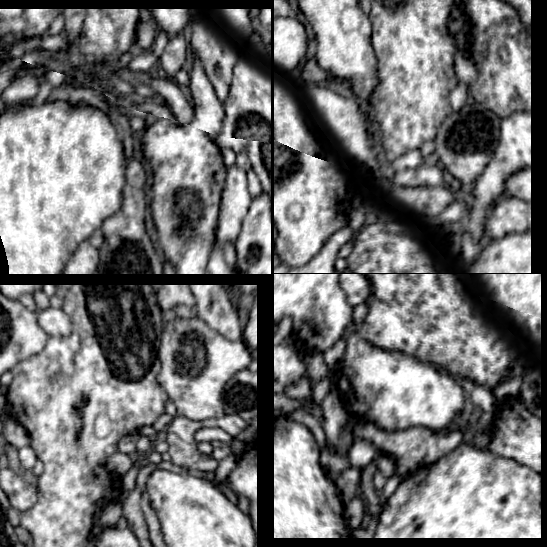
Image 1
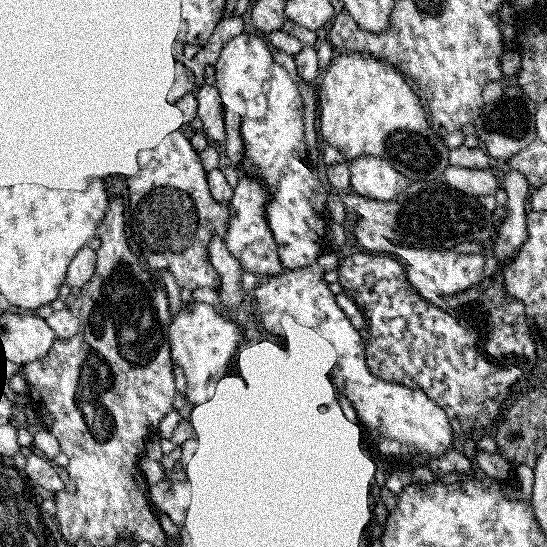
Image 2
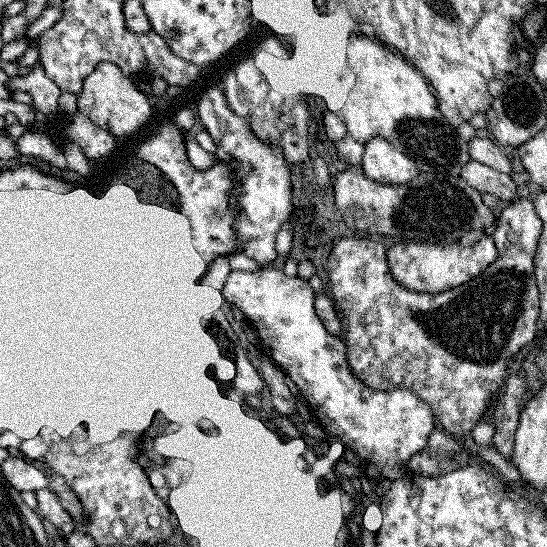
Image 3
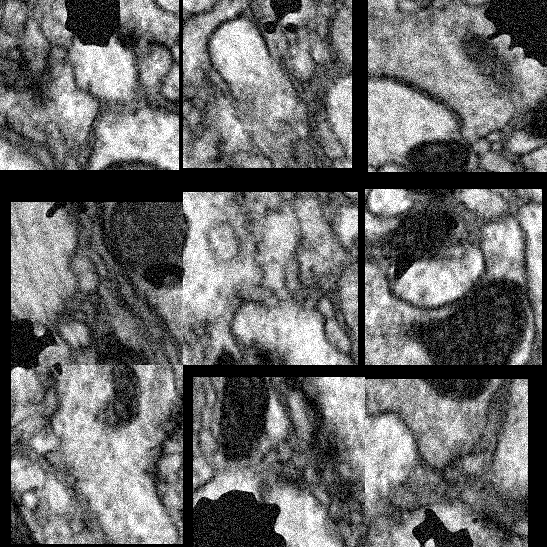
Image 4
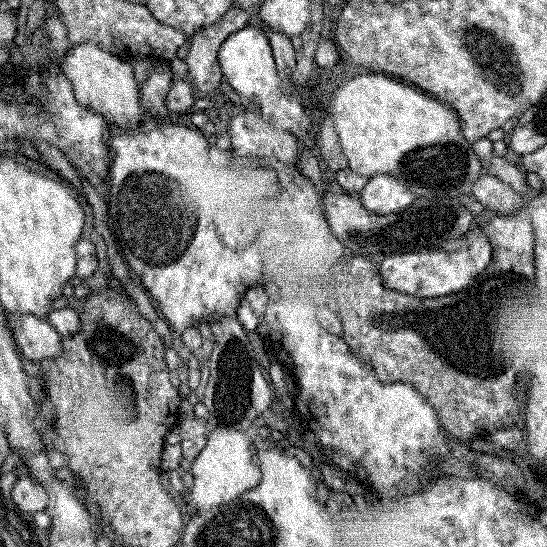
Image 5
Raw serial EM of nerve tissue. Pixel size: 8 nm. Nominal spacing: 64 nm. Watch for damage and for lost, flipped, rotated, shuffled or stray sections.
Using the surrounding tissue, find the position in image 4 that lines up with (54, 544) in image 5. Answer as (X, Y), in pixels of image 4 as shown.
(40, 526)

